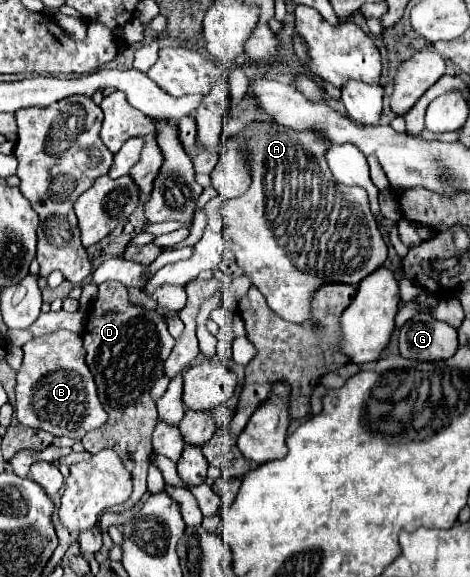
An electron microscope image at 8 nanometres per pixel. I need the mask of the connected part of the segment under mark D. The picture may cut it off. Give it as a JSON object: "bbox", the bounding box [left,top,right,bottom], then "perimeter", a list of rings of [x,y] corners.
{"bbox":[80,282,174,512],"perimeter":[[[104,282],[98,286],[98,298],[86,314],[86,328],[82,338],[86,348],[86,364],[94,374],[100,402],[108,412],[108,422],[96,430],[90,430],[80,442],[90,454],[98,454],[102,448],[112,448],[118,452],[124,466],[132,474],[134,494],[130,496],[132,504],[118,506],[114,512],[130,510],[138,506],[146,494],[152,430],[158,418],[156,402],[150,398],[150,388],[156,378],[164,374],[164,362],[172,352],[174,338],[166,328],[166,318],[156,310],[146,310],[132,304],[126,286],[120,282]]]}

